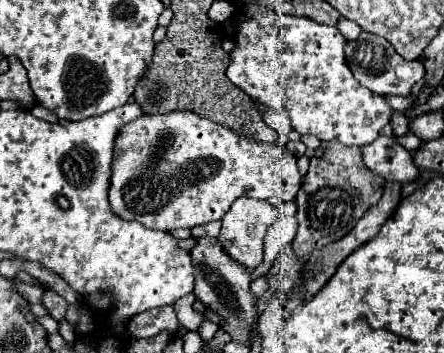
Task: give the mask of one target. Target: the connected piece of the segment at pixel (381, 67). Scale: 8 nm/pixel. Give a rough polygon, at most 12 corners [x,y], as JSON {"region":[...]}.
{"region":[[362,31],[346,63],[378,95],[404,95],[424,75],[384,37]]}

